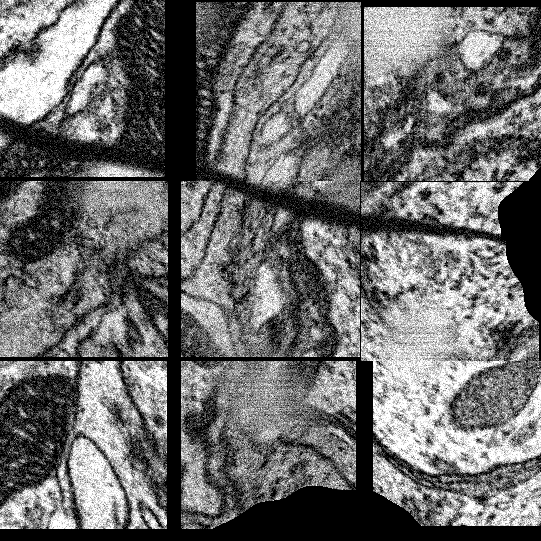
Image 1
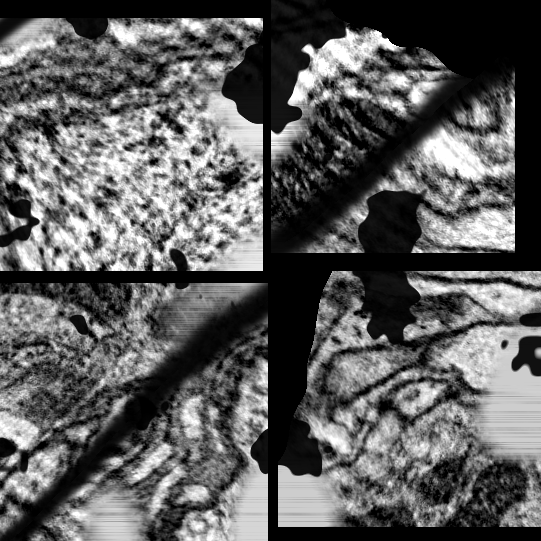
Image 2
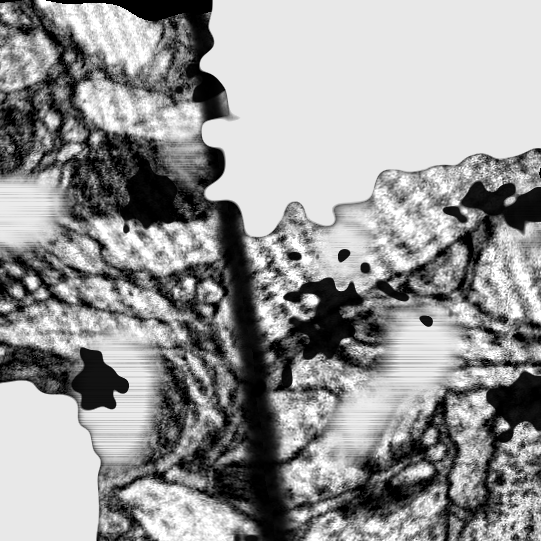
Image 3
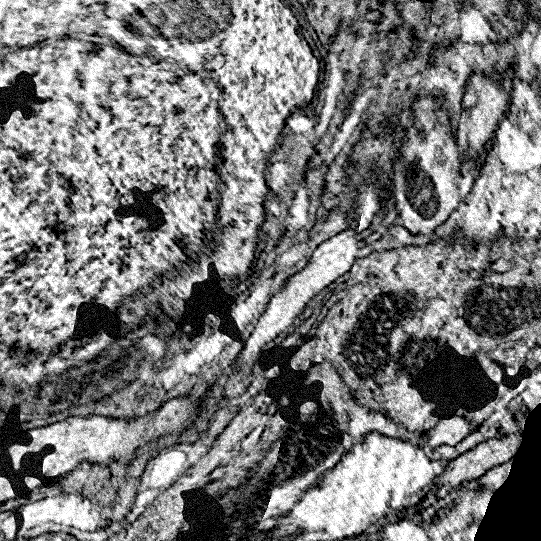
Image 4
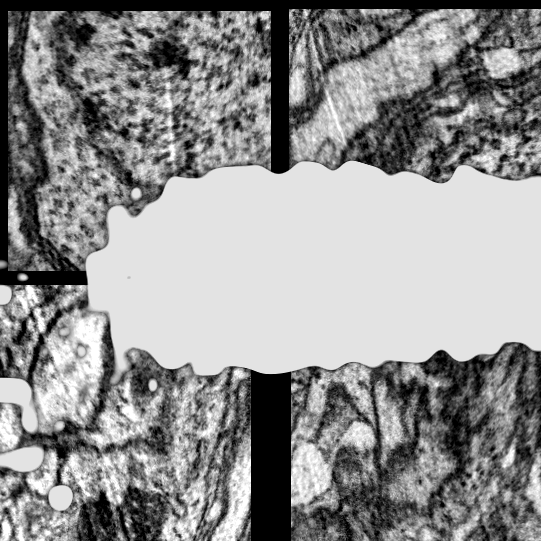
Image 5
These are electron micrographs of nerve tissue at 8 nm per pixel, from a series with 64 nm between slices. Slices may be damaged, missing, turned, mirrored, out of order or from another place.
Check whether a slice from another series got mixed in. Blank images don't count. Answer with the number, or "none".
3

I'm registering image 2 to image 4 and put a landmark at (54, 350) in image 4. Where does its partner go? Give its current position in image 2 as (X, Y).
(213, 71)

